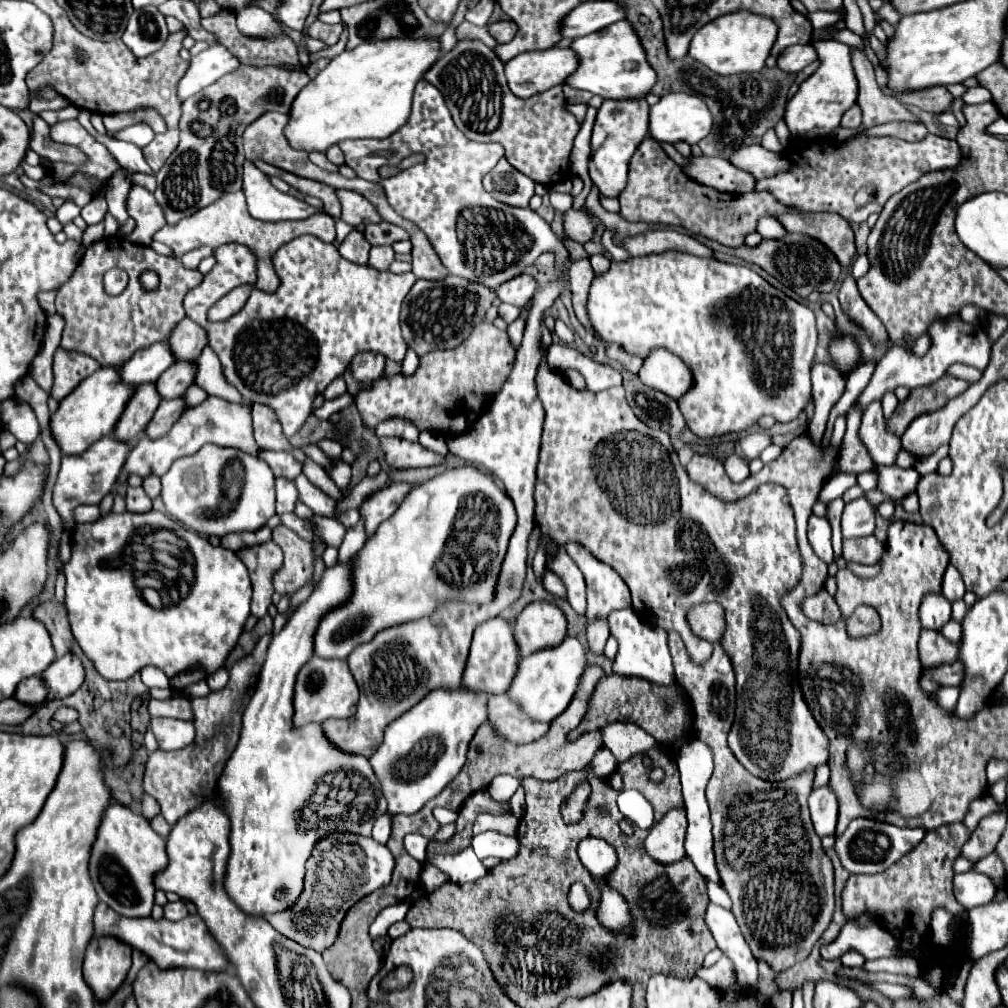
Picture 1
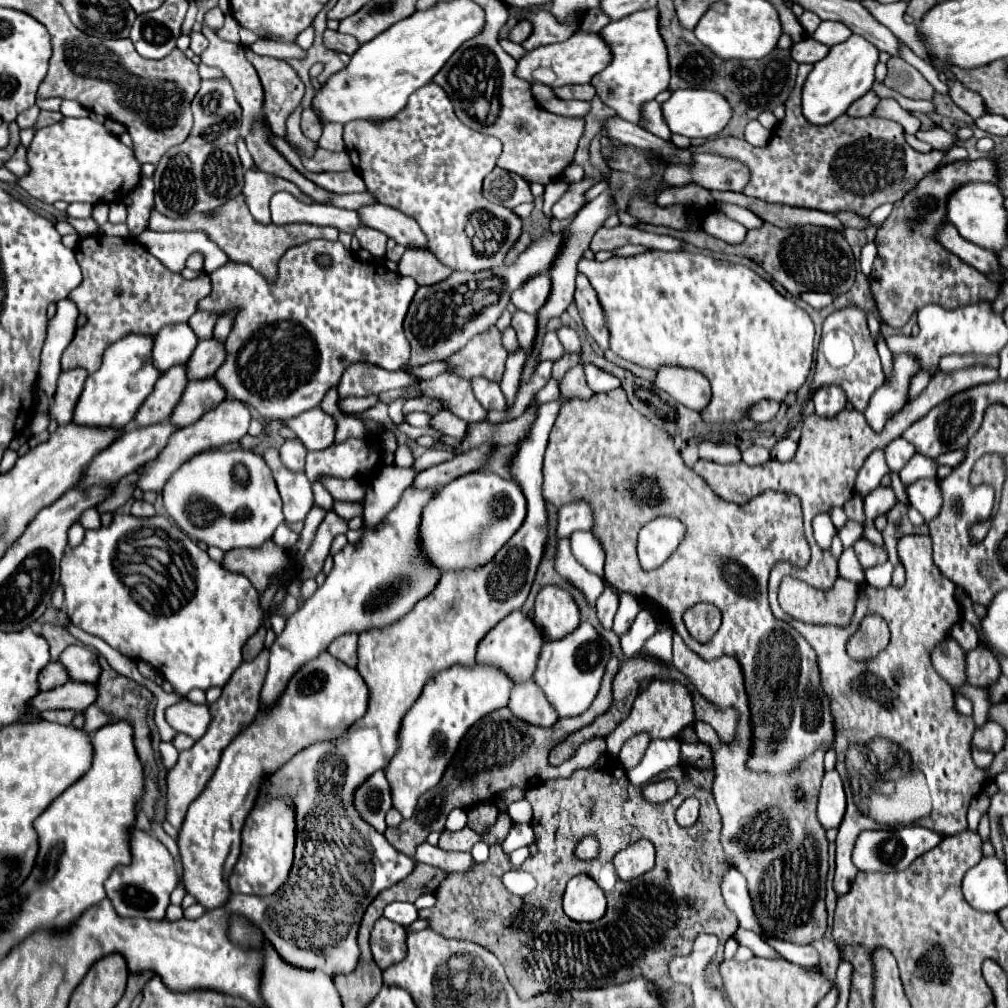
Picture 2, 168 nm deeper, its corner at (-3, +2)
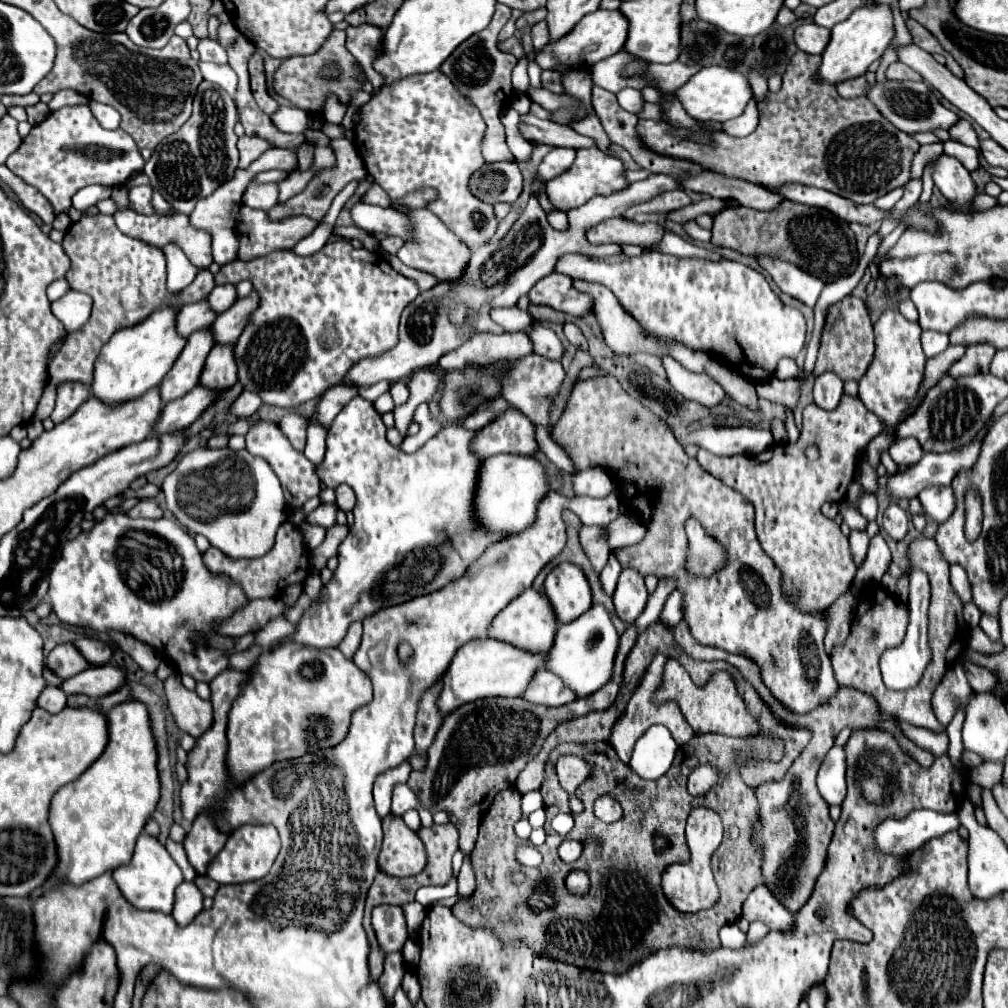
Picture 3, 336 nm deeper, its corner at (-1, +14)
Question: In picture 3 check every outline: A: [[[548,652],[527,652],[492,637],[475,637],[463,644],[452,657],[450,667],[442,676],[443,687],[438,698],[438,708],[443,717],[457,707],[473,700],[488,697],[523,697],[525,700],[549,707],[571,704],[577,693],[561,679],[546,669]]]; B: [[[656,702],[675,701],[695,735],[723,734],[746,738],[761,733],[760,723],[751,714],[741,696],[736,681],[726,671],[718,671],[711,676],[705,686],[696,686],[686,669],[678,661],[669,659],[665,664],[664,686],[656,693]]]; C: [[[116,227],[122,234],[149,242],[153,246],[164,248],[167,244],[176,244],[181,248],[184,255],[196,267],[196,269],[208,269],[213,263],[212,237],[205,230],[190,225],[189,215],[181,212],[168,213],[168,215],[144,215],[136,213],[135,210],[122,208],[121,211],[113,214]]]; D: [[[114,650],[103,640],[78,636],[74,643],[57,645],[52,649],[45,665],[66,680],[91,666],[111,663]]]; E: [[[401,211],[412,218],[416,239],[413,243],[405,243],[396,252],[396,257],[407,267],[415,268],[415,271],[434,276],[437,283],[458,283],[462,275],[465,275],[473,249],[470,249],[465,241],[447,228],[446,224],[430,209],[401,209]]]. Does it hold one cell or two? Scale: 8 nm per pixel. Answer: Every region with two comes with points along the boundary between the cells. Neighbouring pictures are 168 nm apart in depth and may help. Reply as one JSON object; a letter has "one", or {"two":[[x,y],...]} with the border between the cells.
{"A":{"two":[[545,668],[543,667],[529,682],[523,696]]},"B":"one","C":"one","D":{"two":[[74,643],[77,650],[91,665]]},"E":"one"}

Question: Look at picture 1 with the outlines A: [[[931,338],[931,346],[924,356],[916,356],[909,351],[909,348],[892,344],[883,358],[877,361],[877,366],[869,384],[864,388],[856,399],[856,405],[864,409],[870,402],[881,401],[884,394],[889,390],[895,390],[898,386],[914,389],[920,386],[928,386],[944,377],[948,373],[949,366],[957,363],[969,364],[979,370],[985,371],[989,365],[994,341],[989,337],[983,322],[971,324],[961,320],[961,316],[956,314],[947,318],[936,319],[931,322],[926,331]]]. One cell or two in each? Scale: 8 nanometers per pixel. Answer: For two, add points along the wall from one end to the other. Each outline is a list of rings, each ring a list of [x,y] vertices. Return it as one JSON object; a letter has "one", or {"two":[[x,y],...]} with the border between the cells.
{"A":"one"}

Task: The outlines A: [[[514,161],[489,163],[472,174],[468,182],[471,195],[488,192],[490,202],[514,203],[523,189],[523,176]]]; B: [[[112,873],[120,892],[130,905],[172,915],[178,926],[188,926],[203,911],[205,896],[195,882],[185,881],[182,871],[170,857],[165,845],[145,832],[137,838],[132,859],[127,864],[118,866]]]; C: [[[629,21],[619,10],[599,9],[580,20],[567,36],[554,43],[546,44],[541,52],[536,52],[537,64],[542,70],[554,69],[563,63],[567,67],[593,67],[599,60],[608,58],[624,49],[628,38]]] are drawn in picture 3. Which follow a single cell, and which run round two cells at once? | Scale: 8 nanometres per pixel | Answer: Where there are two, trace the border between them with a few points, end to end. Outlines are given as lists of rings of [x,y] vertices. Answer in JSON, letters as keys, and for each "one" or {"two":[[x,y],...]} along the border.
{"A":"one","B":{"two":[[185,881],[182,881],[175,888],[171,914]]},"C":"one"}

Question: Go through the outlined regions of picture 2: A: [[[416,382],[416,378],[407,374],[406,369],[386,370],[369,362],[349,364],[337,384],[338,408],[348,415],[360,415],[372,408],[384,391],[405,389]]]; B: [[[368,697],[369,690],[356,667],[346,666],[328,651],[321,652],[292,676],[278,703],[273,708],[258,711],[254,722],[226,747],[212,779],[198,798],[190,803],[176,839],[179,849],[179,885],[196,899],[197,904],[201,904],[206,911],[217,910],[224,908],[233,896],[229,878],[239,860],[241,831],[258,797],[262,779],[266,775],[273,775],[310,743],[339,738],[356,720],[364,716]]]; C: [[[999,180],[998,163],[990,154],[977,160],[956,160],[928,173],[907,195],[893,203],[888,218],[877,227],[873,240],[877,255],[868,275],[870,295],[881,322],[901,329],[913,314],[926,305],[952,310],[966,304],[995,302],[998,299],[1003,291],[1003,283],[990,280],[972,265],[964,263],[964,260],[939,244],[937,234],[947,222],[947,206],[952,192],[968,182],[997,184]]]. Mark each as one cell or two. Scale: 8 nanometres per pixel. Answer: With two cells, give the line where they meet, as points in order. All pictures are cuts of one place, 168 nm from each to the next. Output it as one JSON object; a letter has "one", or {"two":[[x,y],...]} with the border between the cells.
{"A":{"two":[[378,395],[347,396],[339,399]]},"B":"one","C":"one"}

